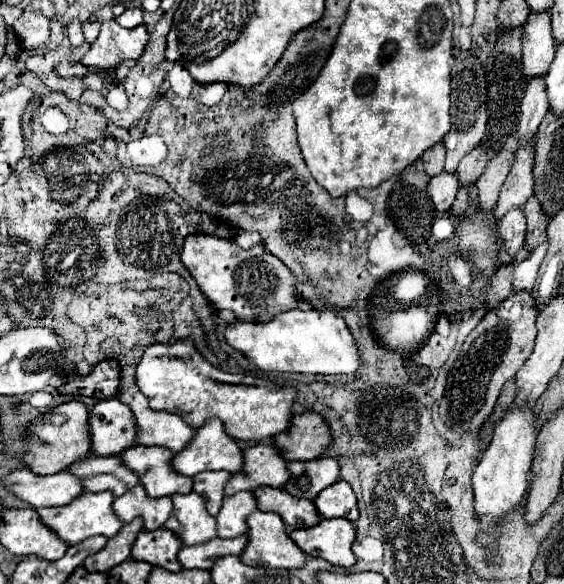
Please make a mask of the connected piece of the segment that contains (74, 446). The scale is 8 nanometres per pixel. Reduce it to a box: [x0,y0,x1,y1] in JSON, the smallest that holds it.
[25,401,91,475]

